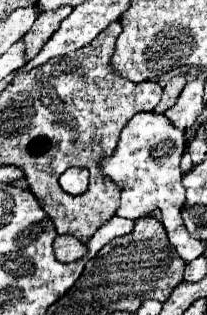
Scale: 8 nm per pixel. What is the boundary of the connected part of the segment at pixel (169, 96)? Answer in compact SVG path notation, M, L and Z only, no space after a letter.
M178 74L178 76L174 76L168 84L166 84L166 88L164 88L164 94L162 94L162 100L160 100L160 104L156 106L156 114L162 114L166 108L170 108L170 106L174 106L174 102L178 100L178 96L180 96L180 92L182 92L182 88L186 86L186 78L182 76L182 74Z

